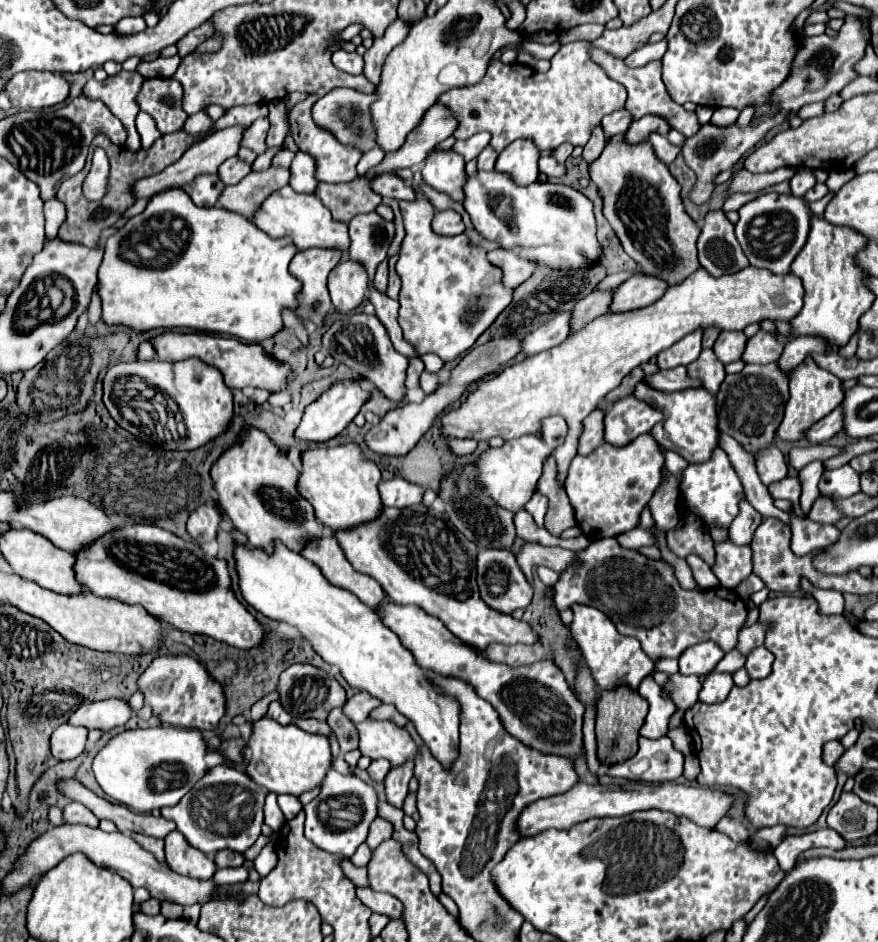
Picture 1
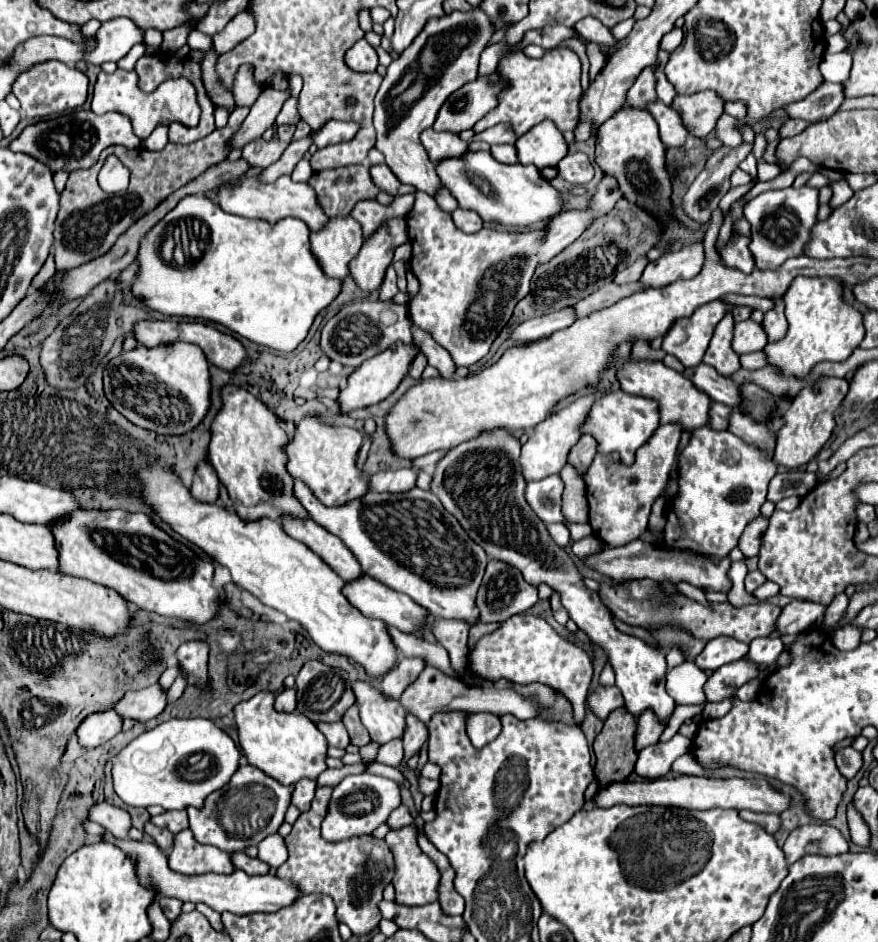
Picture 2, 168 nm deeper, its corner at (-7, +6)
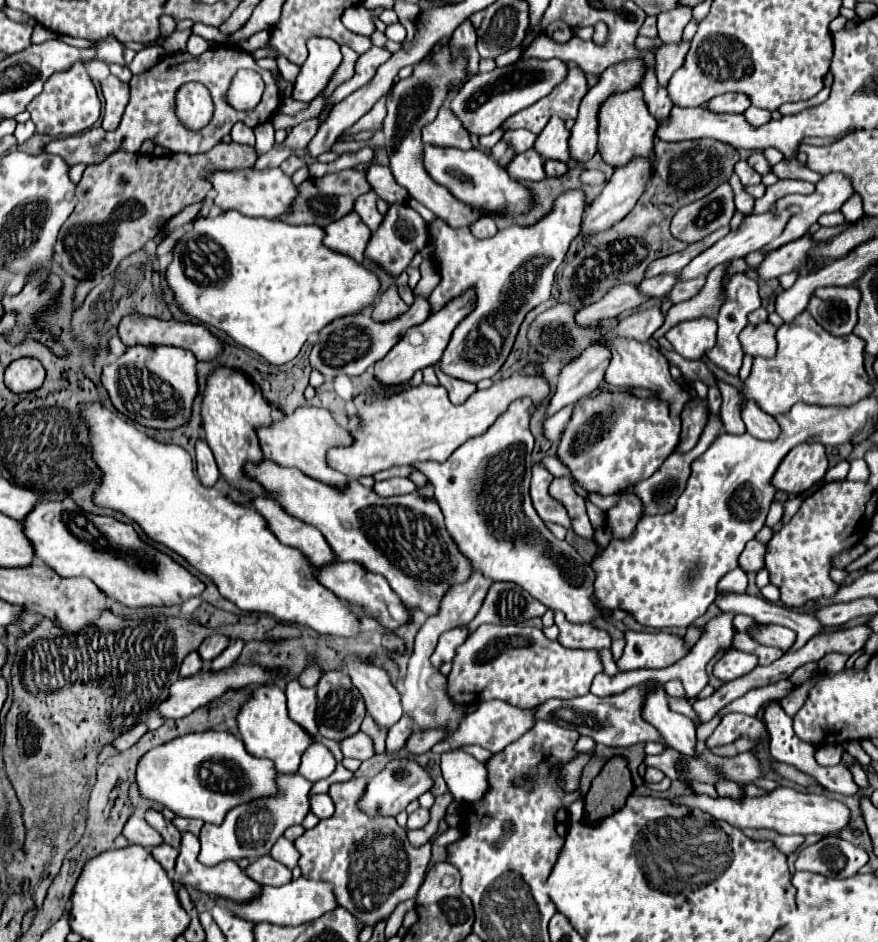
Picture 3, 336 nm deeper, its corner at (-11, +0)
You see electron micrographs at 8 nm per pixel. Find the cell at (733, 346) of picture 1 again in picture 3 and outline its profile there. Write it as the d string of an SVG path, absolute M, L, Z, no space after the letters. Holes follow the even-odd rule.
M769 322L763 324L747 324L743 332L739 334L743 352L749 356L763 356L763 358L773 358L777 350L777 340L775 340L775 326Z

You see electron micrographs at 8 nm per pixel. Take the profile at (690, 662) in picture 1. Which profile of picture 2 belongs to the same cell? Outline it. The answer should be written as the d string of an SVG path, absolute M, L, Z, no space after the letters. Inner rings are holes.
M719 636L719 638L713 638L707 642L705 650L695 658L695 664L701 670L717 670L723 664L745 658L747 652L749 652L749 644L743 644L729 636Z

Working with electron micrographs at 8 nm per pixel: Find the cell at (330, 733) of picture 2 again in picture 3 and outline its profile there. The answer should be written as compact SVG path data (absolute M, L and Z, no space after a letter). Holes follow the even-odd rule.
M359 732L353 734L351 738L345 738L343 742L339 742L341 752L345 758L357 758L357 760L367 760L373 756L373 742L367 734Z

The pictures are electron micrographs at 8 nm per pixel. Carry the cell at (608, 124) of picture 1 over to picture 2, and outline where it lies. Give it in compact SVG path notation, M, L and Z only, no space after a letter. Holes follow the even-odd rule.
M659 64L655 66L649 66L645 68L639 78L635 80L635 84L631 86L631 90L627 92L627 106L635 106L635 108L645 108L647 102L655 100L657 98L657 92L655 92L655 84L657 84L657 78L655 78L655 70L659 68Z

